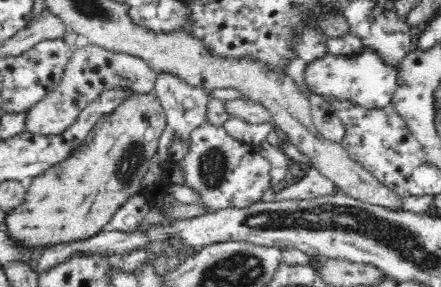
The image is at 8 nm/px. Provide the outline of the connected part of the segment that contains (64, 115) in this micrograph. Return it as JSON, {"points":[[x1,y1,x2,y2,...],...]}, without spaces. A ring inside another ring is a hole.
{"points":[[91,43,82,48,74,46,62,73,61,82,43,100,28,110,25,128,40,135,60,135,101,92,115,89,150,92,154,90,155,78,157,72,137,56,108,51]]}

